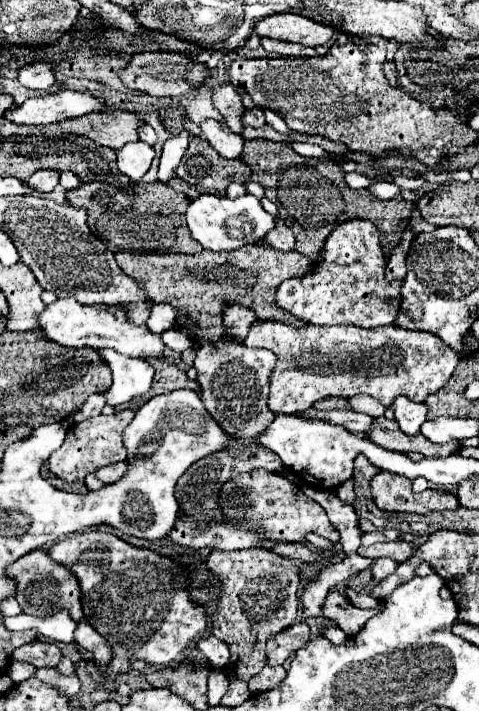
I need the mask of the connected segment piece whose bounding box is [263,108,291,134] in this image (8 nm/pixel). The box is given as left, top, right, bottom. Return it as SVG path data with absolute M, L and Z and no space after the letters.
M265 108L263 112L265 112L265 120L267 120L267 124L269 124L269 126L273 126L277 132L281 132L281 134L287 134L287 132L291 132L291 130L287 128L287 124L283 122L283 118L281 118L281 116L273 114L273 112L271 112L271 110L267 110L267 108Z

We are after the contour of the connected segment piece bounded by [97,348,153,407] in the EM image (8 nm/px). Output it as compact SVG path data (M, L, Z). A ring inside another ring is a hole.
M97 348L97 354L113 372L113 384L105 392L106 403L112 407L130 402L149 390L153 368L143 358L123 356L109 348Z

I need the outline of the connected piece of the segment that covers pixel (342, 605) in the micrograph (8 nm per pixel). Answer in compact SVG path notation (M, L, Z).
M337 590L329 592L325 606L323 606L323 616L333 620L347 636L355 636L355 632L359 632L365 626L365 622L377 612L379 610L359 610L351 606L345 594Z

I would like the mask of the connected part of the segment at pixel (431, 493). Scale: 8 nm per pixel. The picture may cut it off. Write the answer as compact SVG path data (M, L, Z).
M379 472L371 478L371 496L377 508L385 512L413 512L427 514L431 510L455 510L459 500L451 492L439 494L439 490L425 490L415 494L411 480L387 472Z

